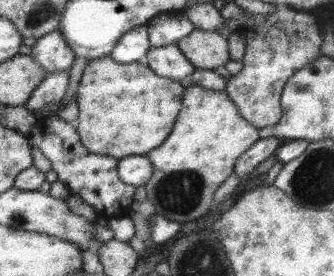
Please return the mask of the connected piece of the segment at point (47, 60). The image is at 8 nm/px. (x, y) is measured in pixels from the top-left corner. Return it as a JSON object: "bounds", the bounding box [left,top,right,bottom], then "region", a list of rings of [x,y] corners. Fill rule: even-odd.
{"bounds":[32,30,76,74],"region":[[[58,30],[51,31],[48,35],[38,39],[32,46],[35,61],[47,71],[48,74],[57,71],[70,71],[76,60],[71,47],[65,42]]]}

